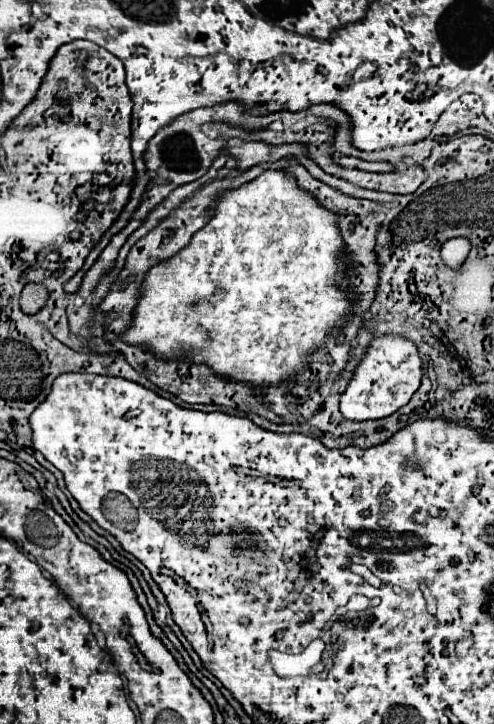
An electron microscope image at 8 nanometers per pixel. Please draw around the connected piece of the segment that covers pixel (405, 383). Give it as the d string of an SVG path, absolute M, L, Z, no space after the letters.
M376 336L340 396L339 409L348 420L378 420L406 406L422 380L422 358L412 340L404 336Z

